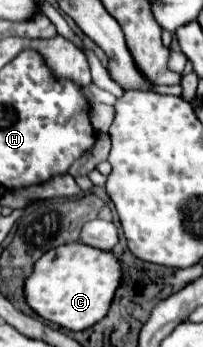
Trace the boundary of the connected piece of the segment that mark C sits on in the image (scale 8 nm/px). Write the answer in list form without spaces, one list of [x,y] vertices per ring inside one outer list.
[[[70,243],[46,251],[24,281],[24,299],[42,319],[68,331],[84,331],[98,323],[110,309],[120,283],[120,263],[110,251],[98,251],[82,243]]]

